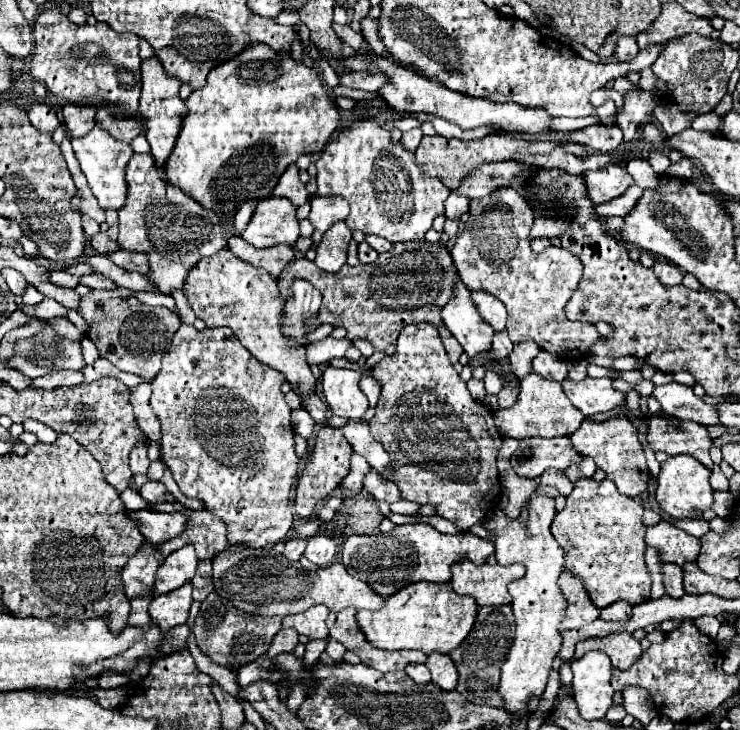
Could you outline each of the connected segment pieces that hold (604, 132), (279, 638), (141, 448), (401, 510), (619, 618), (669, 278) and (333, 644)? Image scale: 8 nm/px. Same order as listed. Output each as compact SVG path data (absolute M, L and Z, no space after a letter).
M588 126L570 132L570 140L602 154L614 154L622 144L622 130L618 126Z
M280 630L278 634L276 634L276 638L274 638L274 642L270 644L270 650L266 652L266 656L270 656L270 658L274 658L274 656L278 656L278 654L284 654L284 652L292 652L296 646L298 646L298 632L296 630Z
M148 438L146 440L140 440L138 446L134 446L134 450L130 452L130 468L132 468L132 474L146 474L148 464L150 464L148 454L146 454L148 442L150 442Z
M400 500L398 502L390 504L390 510L393 513L401 515L417 515L419 506L414 502Z
M614 602L614 606L600 610L600 618L610 622L628 622L632 618L632 606L628 602Z
M656 258L656 260L654 260L654 266L652 266L652 268L654 268L656 276L660 278L660 282L662 282L664 286L676 286L676 284L682 284L684 272L682 272L678 266L674 266L672 262Z
M330 638L330 640L328 640L328 646L326 646L326 652L328 652L328 656L330 656L334 662L342 662L346 648L344 648L340 642L336 642L336 640Z

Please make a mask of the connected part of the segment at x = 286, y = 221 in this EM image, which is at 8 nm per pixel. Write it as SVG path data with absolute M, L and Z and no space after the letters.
M264 198L256 204L256 212L242 232L242 238L256 248L290 244L300 236L296 208L286 198Z

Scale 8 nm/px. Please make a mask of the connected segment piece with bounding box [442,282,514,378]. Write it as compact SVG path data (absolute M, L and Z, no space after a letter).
M458 282L458 286L454 288L452 302L444 306L442 320L444 320L446 328L452 332L452 336L460 342L460 346L464 348L464 352L468 354L470 360L478 358L484 368L496 372L500 378L504 378L504 374L498 372L496 366L514 374L508 358L500 358L500 360L486 358L486 352L492 350L494 328L486 326L486 322L482 322L478 310L474 310L474 304L470 302L470 290L466 286L462 286L462 282Z

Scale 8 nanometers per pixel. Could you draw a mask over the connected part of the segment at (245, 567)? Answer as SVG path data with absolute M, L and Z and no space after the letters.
M260 548L232 552L224 550L214 556L214 590L222 592L240 610L258 616L290 616L308 610L314 604L328 606L330 612L340 612L348 606L356 610L380 610L386 602L366 582L352 578L346 568L336 562L318 570L304 570L300 562L290 562L282 554Z

